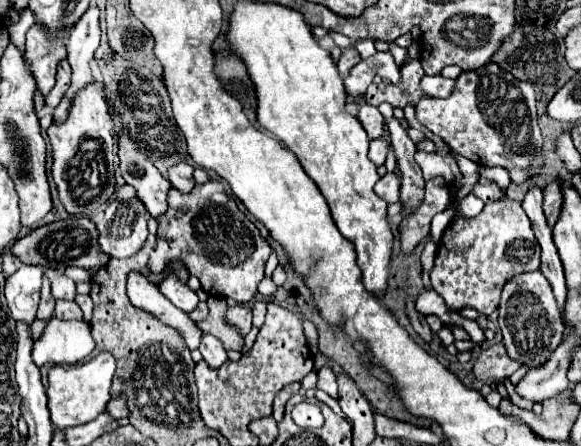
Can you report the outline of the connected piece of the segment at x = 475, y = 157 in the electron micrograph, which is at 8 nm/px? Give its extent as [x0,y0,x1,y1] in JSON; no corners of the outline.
[415,63,545,185]

